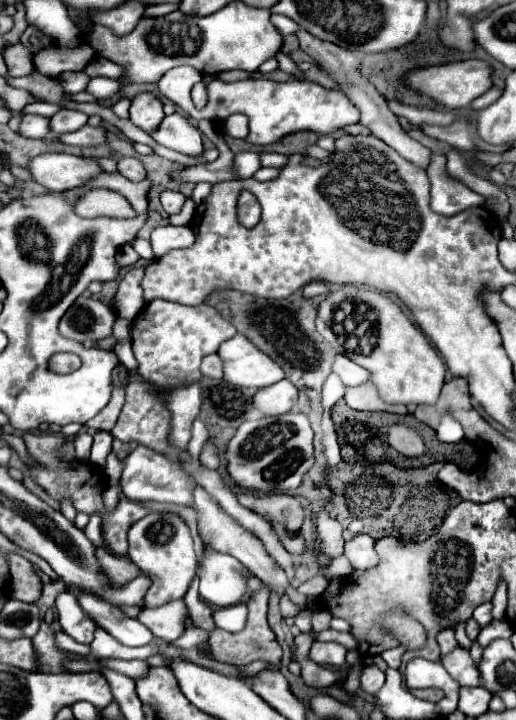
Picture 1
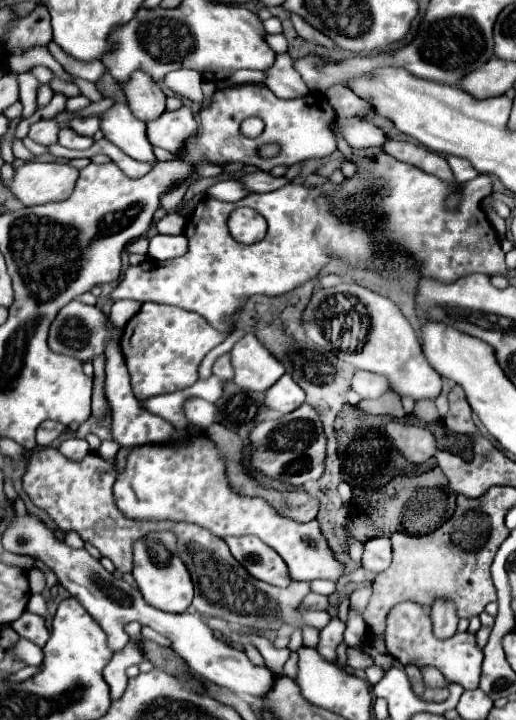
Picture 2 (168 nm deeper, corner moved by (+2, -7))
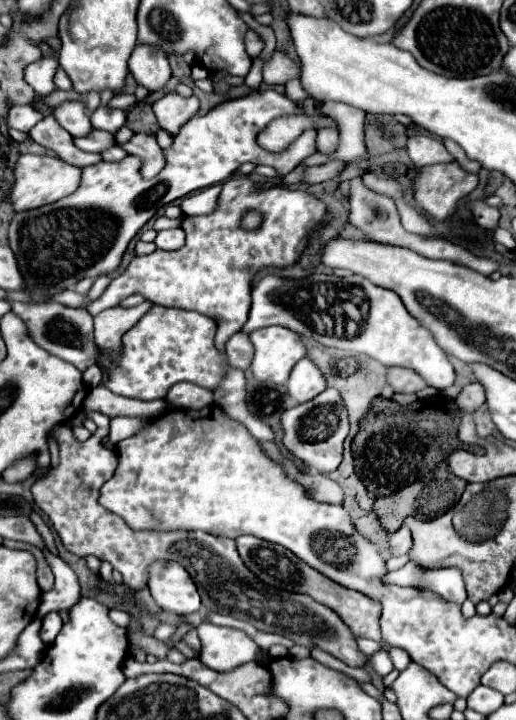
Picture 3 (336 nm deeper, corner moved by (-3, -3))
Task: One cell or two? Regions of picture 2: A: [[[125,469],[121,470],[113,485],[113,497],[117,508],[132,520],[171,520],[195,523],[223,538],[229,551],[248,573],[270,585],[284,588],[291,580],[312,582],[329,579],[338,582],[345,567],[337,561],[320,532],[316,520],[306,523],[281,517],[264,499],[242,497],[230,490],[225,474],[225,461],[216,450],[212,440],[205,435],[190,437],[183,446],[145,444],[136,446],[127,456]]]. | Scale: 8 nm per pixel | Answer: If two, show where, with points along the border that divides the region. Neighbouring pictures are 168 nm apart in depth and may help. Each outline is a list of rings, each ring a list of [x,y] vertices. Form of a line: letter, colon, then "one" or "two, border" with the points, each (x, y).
A: two, border (223, 538), (228, 535), (254, 534), (275, 550), (287, 567), (291, 579)

